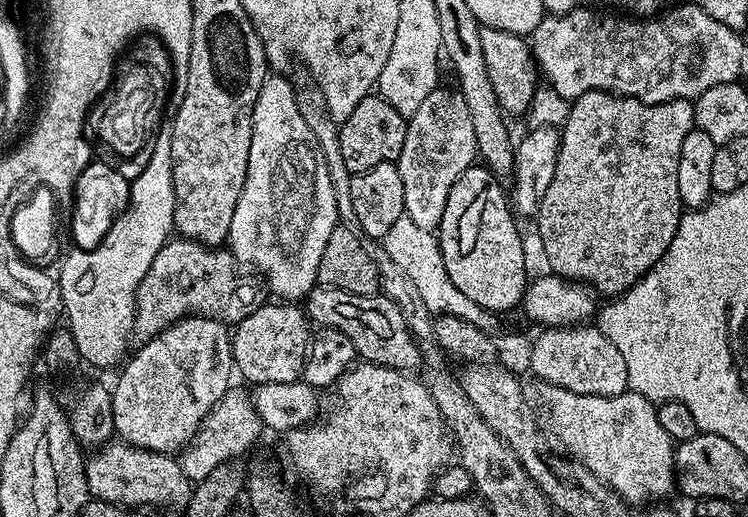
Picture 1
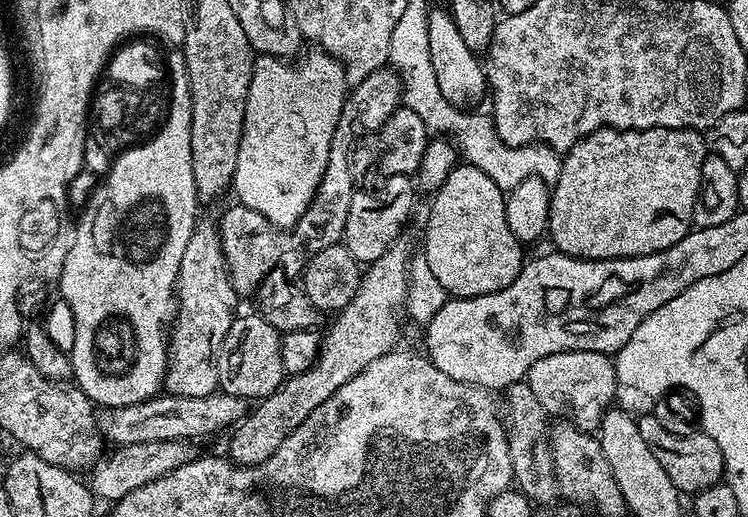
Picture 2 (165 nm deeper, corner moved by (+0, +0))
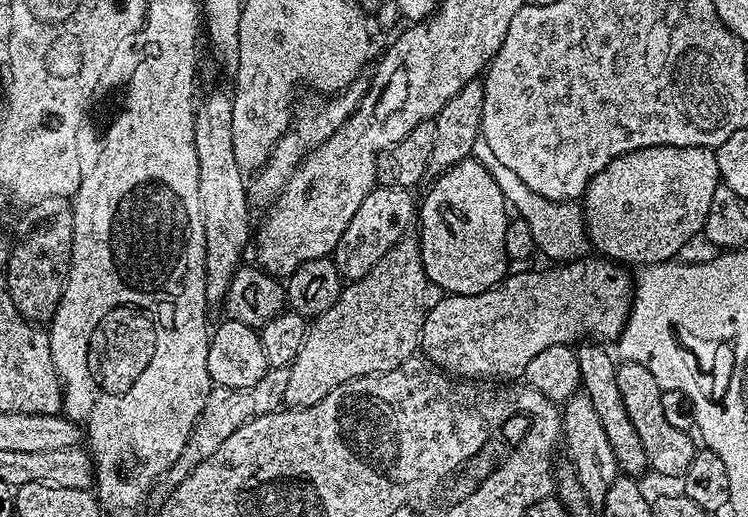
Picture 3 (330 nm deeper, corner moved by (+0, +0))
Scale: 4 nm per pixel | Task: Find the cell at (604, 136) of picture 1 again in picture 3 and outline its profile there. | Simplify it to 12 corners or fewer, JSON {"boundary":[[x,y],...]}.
{"boundary":[[650,146],[589,182],[591,247],[675,261],[720,183],[711,148]]}

